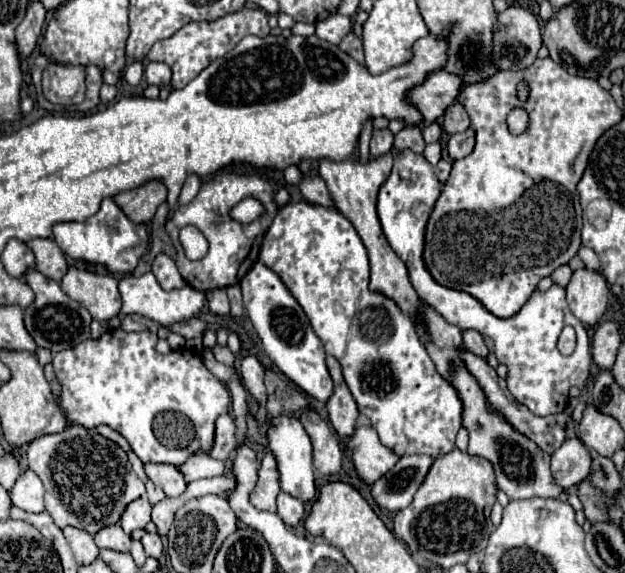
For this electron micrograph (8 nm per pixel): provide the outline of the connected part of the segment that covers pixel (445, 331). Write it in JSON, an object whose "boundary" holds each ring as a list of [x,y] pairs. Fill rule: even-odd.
{"boundary":[[[422,305],[424,309],[424,319],[428,321],[428,327],[422,329],[420,325],[416,327],[422,343],[426,345],[432,361],[436,363],[438,373],[450,381],[464,405],[462,411],[462,425],[470,433],[470,443],[468,443],[468,453],[478,455],[488,459],[494,465],[496,471],[496,483],[498,489],[502,489],[510,499],[532,499],[532,497],[558,497],[564,489],[560,485],[554,485],[554,477],[550,473],[550,455],[544,453],[534,441],[528,437],[516,433],[498,413],[492,413],[486,405],[484,393],[478,387],[476,379],[468,373],[466,365],[462,363],[456,347],[462,345],[460,329],[456,325],[450,325],[444,321],[440,313],[436,313],[430,305]]]}

